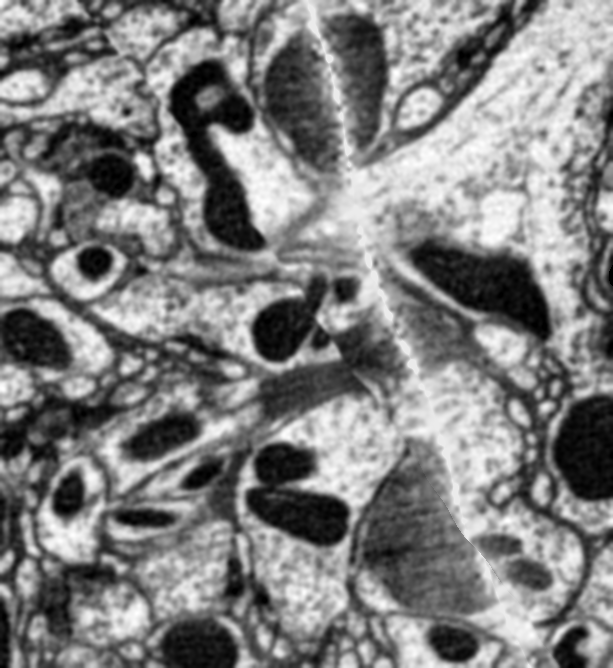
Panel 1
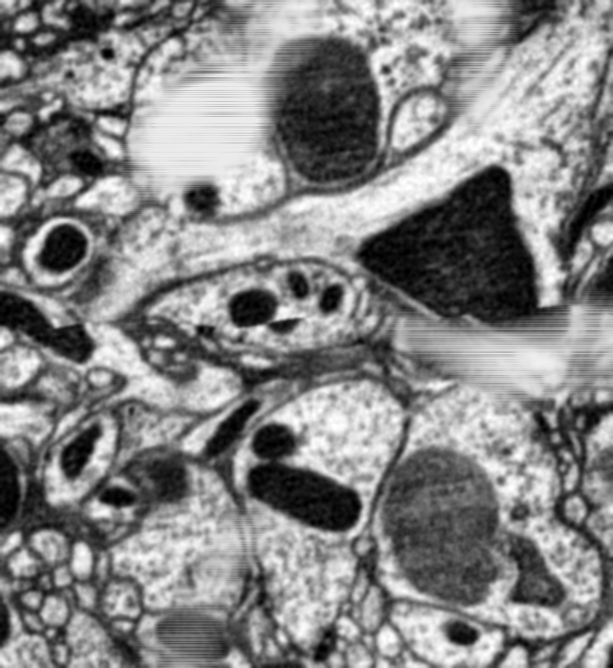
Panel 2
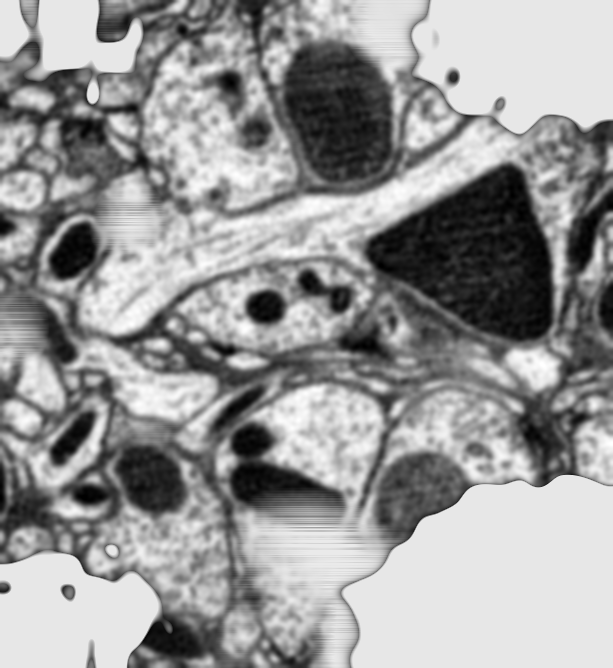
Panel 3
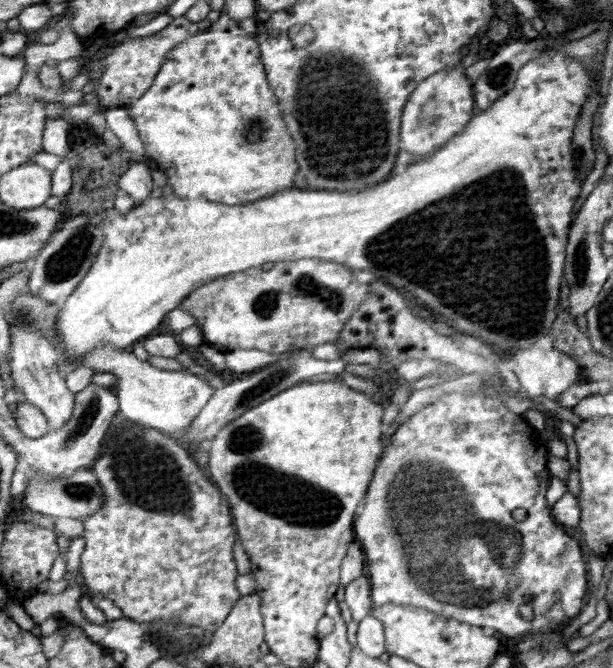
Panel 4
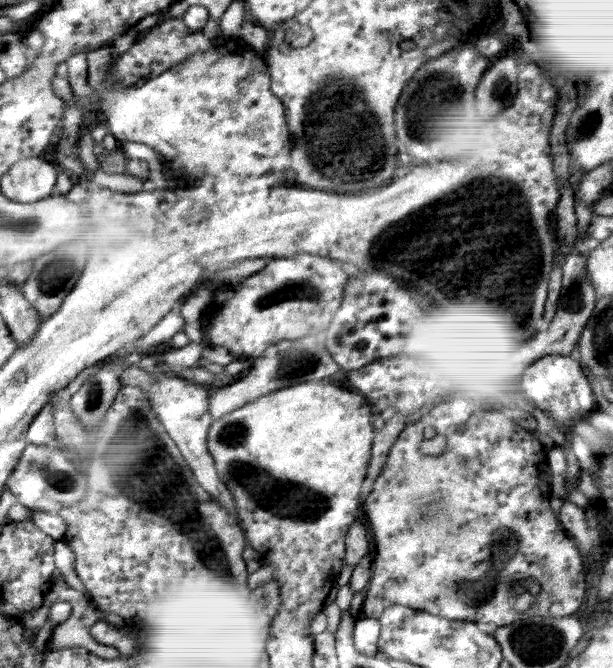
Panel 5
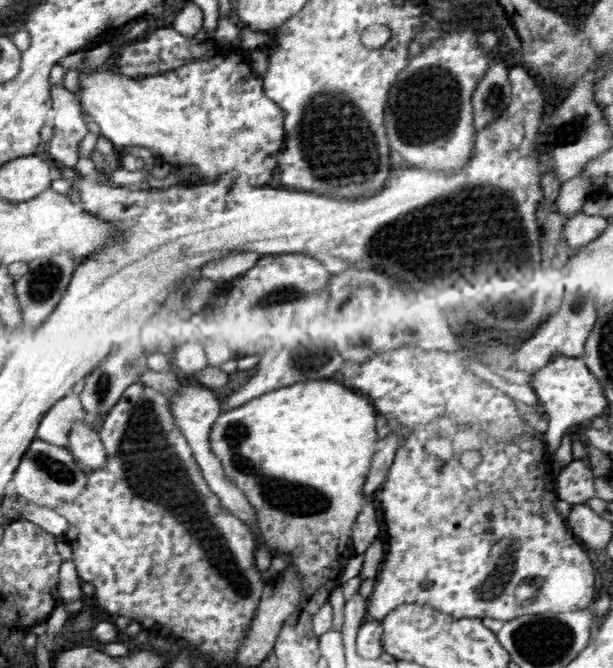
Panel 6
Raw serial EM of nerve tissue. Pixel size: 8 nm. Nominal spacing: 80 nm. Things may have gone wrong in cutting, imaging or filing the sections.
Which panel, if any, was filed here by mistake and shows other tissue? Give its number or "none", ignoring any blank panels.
none

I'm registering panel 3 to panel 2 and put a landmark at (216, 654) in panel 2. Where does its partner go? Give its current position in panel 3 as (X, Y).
(200, 654)

